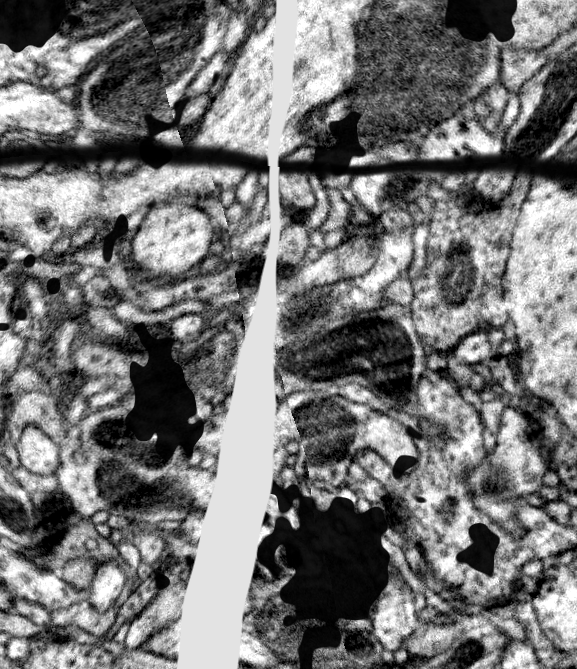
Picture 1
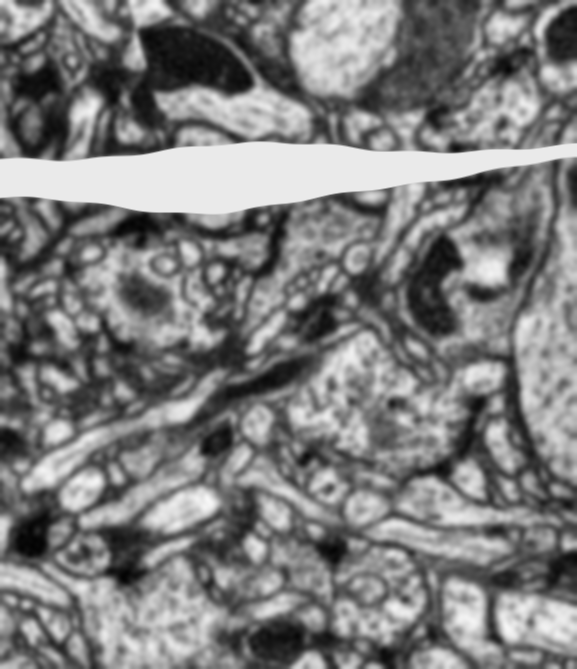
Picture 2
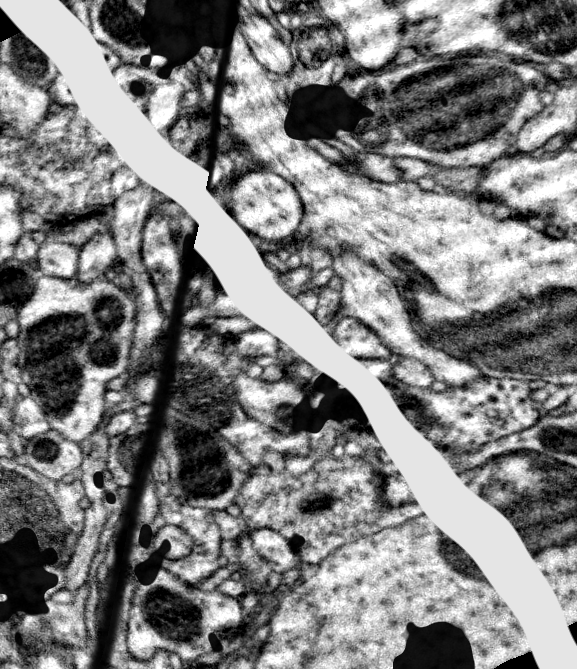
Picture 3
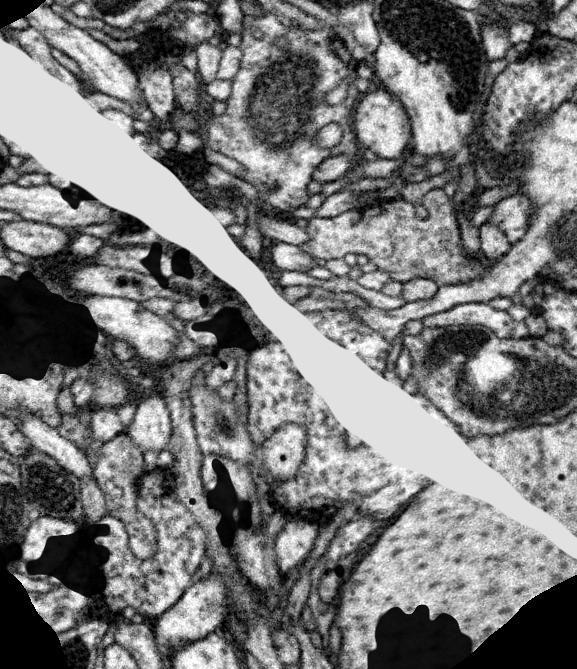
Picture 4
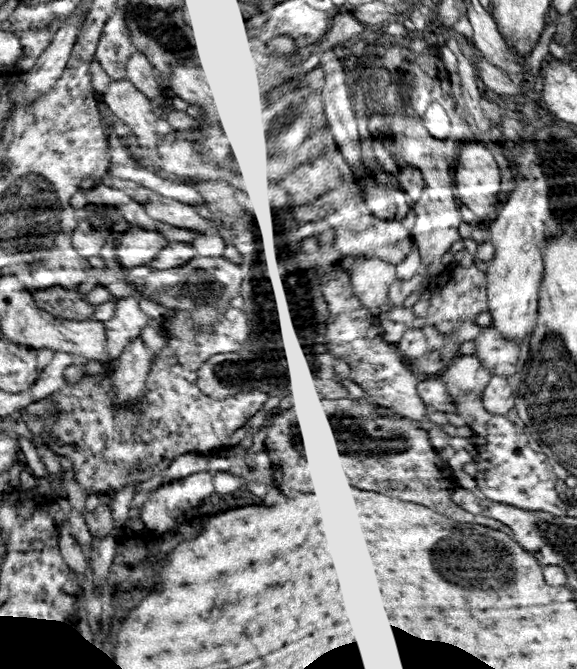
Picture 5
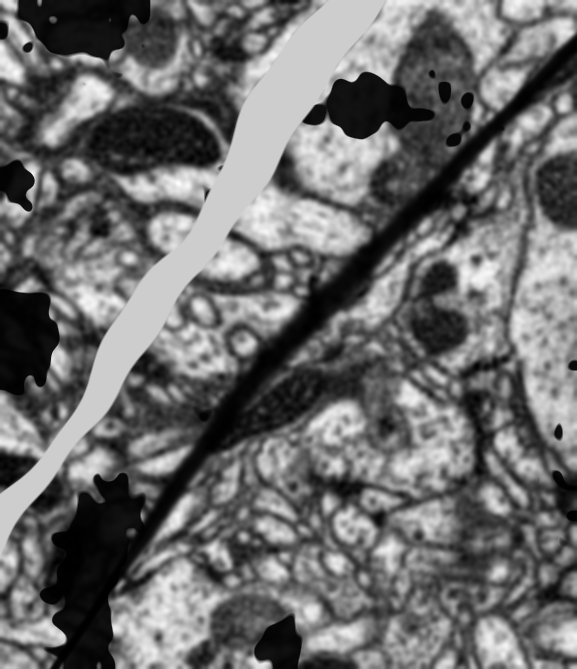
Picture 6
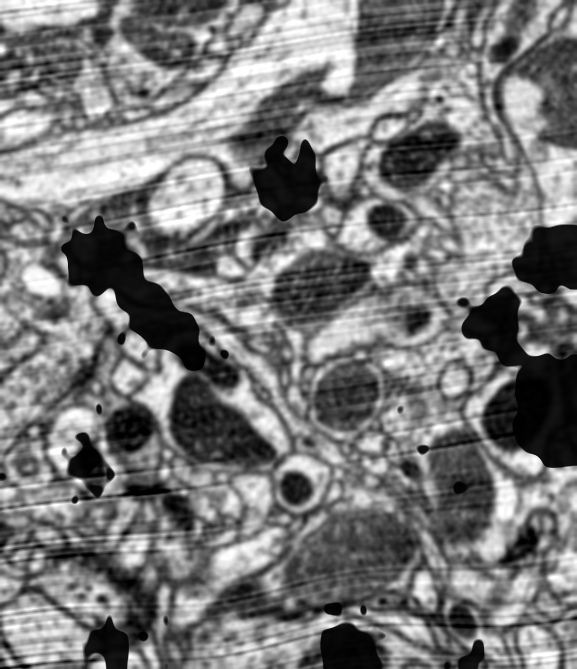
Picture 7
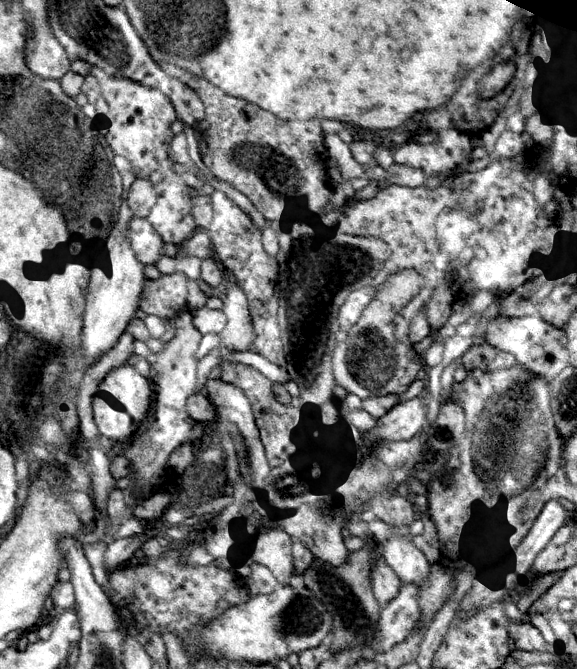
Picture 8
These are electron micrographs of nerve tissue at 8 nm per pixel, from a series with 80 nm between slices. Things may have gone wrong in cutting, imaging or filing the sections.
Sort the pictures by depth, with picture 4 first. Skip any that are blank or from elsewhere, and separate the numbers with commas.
4, 2, 6, 5, 8, 1, 3, 7

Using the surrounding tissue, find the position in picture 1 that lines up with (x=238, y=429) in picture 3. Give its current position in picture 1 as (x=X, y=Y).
(x=364, y=297)

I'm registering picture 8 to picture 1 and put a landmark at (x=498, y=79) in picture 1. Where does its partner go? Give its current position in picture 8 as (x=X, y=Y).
(x=59, y=77)

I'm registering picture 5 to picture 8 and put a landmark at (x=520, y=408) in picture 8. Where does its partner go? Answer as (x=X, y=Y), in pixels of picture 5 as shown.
(x=20, y=261)

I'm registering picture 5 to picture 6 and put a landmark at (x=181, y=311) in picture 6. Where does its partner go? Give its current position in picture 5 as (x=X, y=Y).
(x=435, y=135)

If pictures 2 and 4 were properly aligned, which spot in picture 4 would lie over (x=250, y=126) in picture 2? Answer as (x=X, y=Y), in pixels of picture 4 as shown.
(x=428, y=141)

